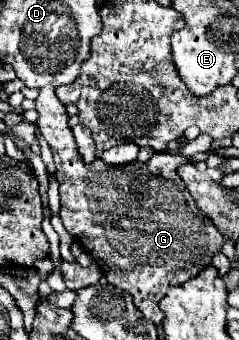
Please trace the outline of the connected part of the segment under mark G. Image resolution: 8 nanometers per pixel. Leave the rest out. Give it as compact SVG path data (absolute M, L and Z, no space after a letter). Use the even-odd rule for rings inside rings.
M45 86L39 90L35 100L35 110L39 112L37 126L43 138L49 142L57 166L59 180L59 196L61 196L61 222L65 230L75 236L83 244L83 248L93 256L99 268L105 272L109 284L115 284L121 290L127 290L133 296L135 306L141 314L159 324L163 320L163 312L159 310L159 300L167 294L171 286L185 282L187 272L199 272L205 268L215 252L221 250L223 236L215 228L215 224L195 206L195 200L187 192L183 180L177 174L177 168L185 162L181 154L165 154L157 152L149 162L131 162L127 166L107 166L103 160L95 160L93 164L85 164L79 158L79 150L75 146L75 138L69 128L69 116L65 106L59 102L55 94L55 86Z

